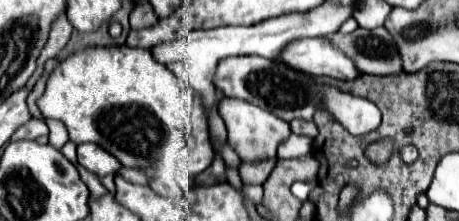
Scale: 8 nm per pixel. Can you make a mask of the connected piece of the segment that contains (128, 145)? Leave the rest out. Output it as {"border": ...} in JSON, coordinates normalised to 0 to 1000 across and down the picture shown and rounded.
{"border":[[[198,208],[129,271],[102,353],[98,416],[81,452],[81,480],[98,534],[115,534],[142,561],[159,652],[207,643],[224,679],[242,688],[268,751],[312,769],[346,706],[351,661],[364,643],[364,615],[377,579],[394,597],[416,588],[412,525],[420,498],[420,425],[394,416],[390,362],[364,326],[355,290],[338,281],[333,253],[312,217]]]}

